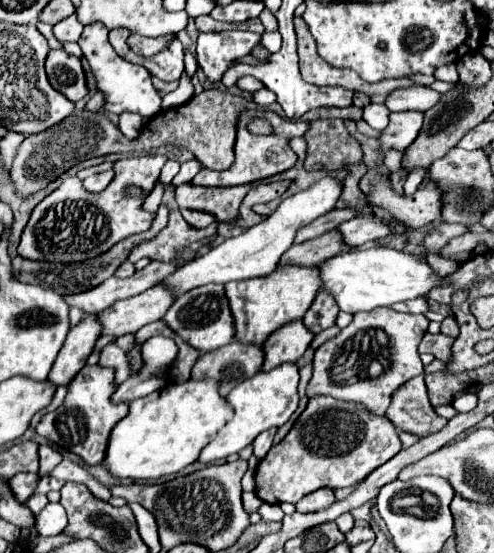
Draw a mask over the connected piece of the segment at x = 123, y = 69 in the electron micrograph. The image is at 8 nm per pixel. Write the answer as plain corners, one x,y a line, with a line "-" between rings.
89,23
83,29
83,35
79,37
79,47
83,49
83,55
93,71
97,89
103,93
103,99
105,99
103,111
115,113
115,115
121,115
123,111
131,111
147,119
153,117
161,109
161,97
151,83
151,73
141,65
133,65
121,59
117,51
111,47
107,35
109,35
109,29
103,23

